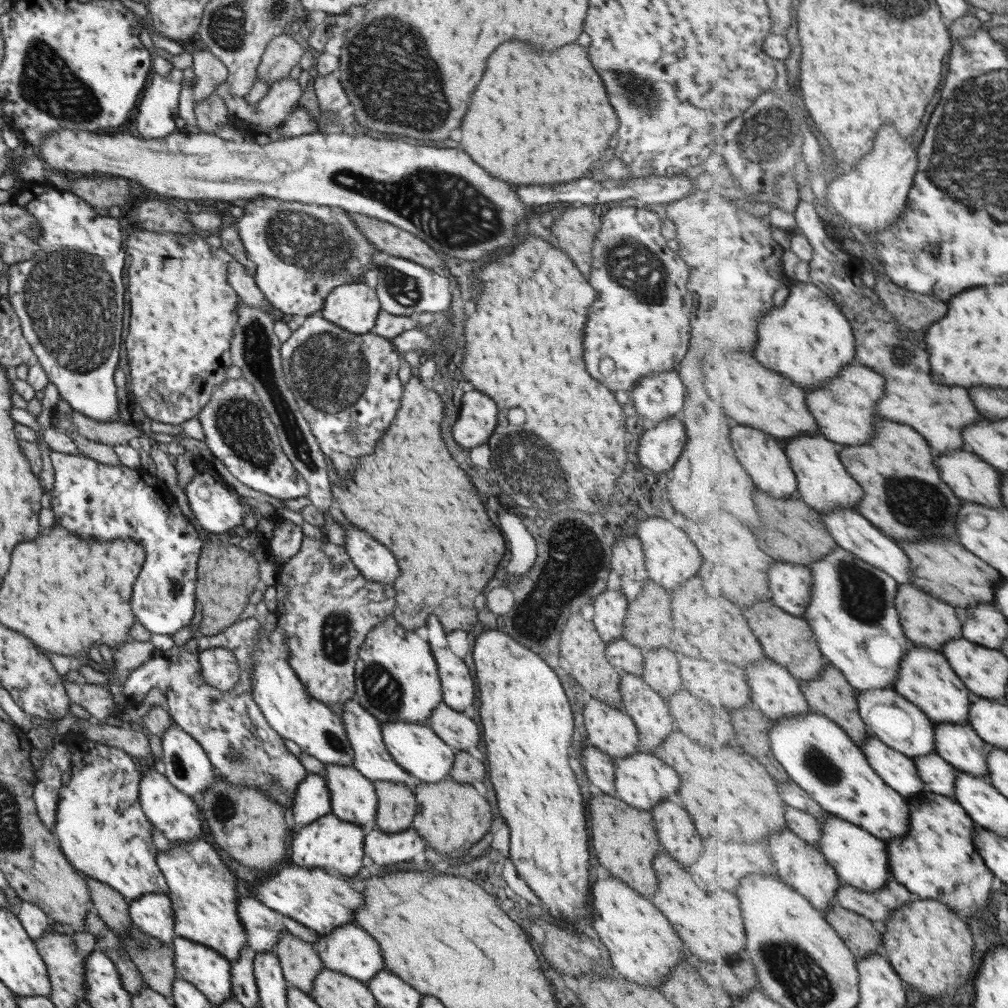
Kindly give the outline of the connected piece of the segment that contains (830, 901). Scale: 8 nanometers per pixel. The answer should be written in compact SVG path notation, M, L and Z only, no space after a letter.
M789 827L785 828L783 832L773 834L766 842L769 842L769 847L773 849L773 858L777 863L778 874L785 884L792 885L797 892L812 901L816 908L824 914L829 906L838 903L837 892L843 882L837 874L836 868L833 868L819 846L809 844Z

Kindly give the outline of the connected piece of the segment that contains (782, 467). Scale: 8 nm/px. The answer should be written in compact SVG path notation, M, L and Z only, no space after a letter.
M733 424L731 439L733 448L736 449L737 458L747 470L749 476L752 476L758 489L776 498L797 496L798 480L796 472L793 470L792 460L789 459L781 441L767 432L739 424Z

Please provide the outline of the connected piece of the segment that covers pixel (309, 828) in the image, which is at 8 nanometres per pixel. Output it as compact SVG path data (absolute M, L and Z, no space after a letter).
M332 812L302 826L291 839L291 862L303 868L321 868L342 878L357 876L363 860L361 826L339 820Z

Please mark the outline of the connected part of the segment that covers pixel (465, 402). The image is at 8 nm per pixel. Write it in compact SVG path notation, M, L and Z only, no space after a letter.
M469 388L461 396L460 411L451 428L453 440L464 449L486 444L495 428L497 408L491 398Z

